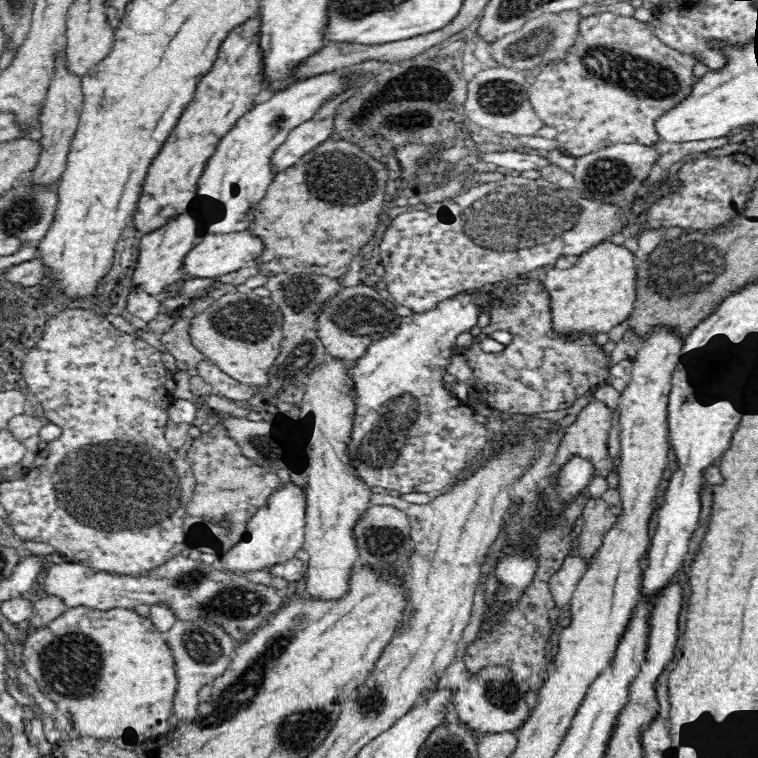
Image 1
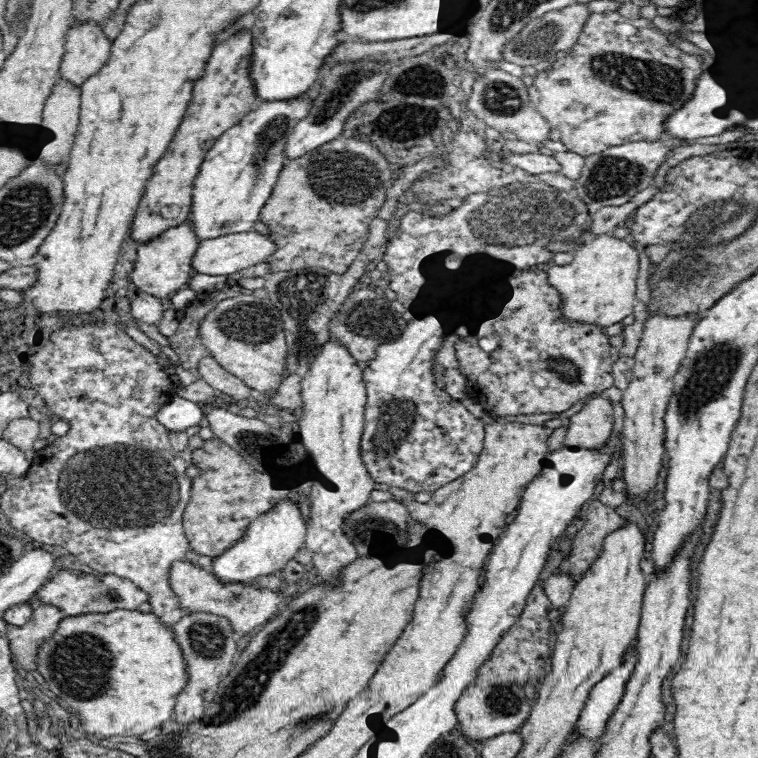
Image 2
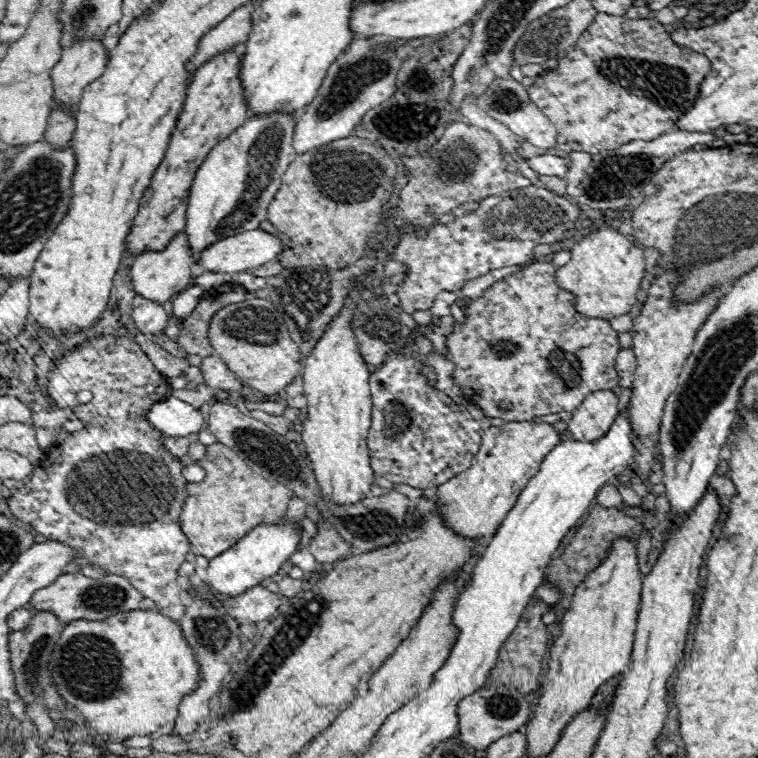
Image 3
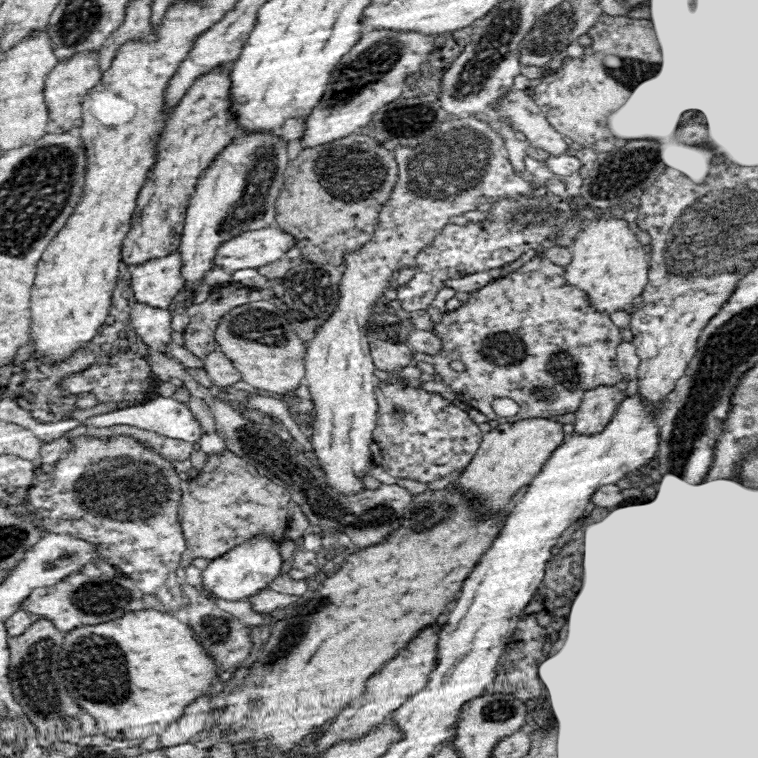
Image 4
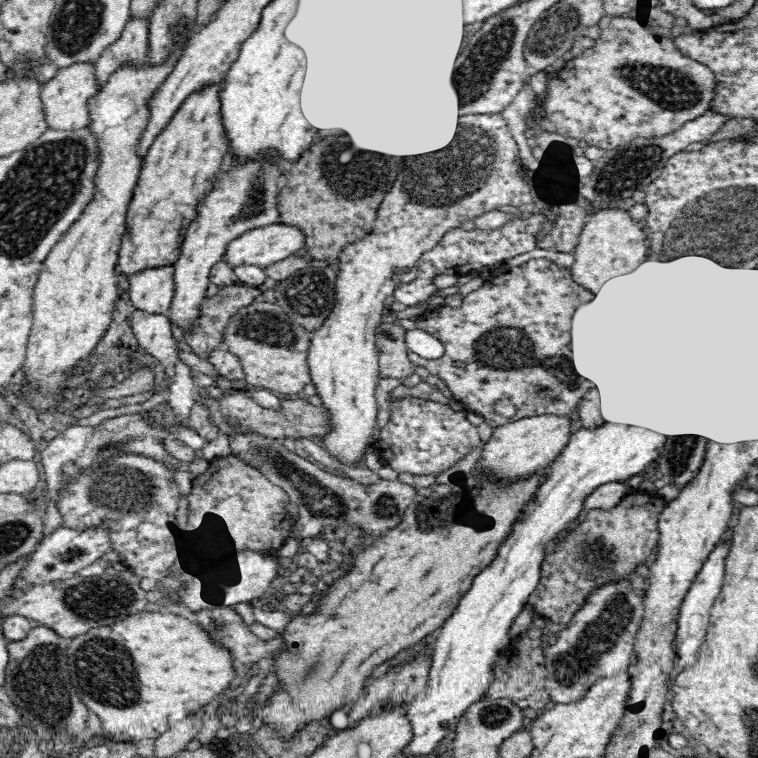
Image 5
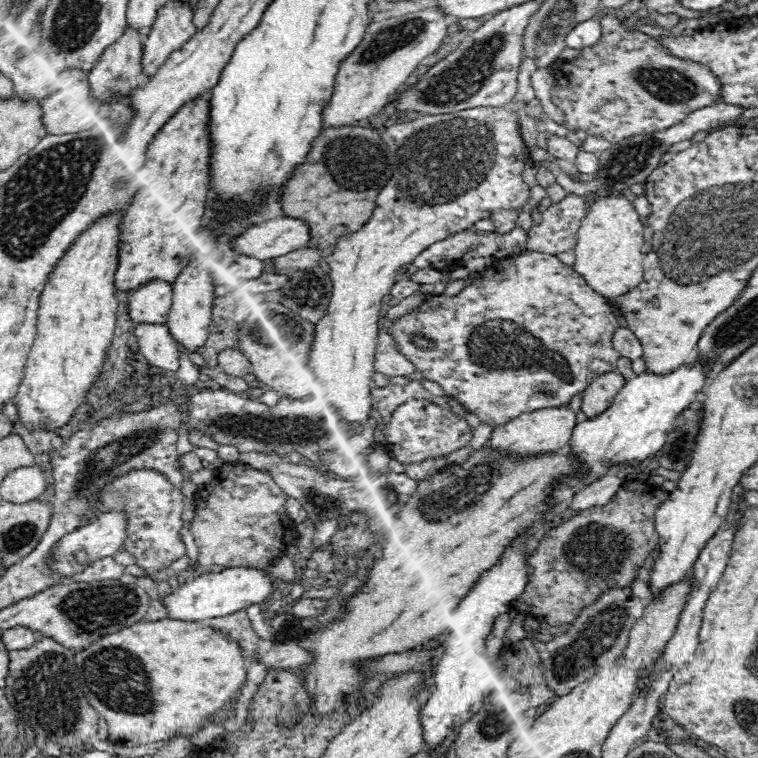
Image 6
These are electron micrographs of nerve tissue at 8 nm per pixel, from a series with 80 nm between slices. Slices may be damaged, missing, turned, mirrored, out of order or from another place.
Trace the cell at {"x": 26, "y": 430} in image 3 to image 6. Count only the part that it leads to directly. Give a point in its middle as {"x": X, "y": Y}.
{"x": 5, "y": 455}

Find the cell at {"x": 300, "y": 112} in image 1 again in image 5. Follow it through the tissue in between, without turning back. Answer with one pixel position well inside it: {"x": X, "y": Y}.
{"x": 243, "y": 197}

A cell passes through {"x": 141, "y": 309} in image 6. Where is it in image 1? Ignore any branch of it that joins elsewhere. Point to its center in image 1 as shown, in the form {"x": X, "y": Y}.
{"x": 161, "y": 252}

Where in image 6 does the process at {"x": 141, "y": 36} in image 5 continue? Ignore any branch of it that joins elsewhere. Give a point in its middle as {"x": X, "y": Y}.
{"x": 120, "y": 69}

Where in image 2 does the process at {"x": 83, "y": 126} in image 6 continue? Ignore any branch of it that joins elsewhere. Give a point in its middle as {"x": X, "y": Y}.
{"x": 87, "y": 49}

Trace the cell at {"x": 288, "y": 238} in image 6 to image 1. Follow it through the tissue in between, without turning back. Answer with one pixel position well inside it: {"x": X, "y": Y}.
{"x": 218, "y": 254}

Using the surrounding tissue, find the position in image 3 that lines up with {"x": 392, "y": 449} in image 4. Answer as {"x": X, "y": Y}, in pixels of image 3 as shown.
{"x": 392, "y": 449}

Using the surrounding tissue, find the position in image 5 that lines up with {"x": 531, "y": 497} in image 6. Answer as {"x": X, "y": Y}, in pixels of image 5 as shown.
{"x": 534, "y": 501}

